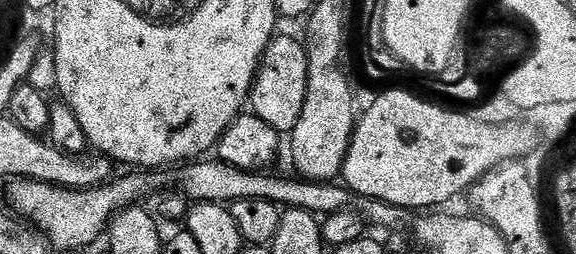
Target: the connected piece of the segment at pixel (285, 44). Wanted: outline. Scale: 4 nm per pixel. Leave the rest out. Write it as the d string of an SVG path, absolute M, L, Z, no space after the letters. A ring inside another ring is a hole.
M274 35L273 40L267 46L267 50L261 55L261 65L257 67L257 76L253 80L251 93L252 115L263 118L267 126L271 126L276 132L282 134L292 133L293 127L299 122L299 114L303 114L303 102L307 98L307 78L309 77L309 59L305 53L304 43L293 36Z

